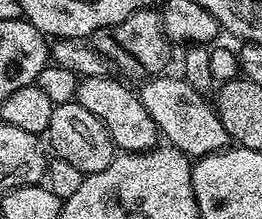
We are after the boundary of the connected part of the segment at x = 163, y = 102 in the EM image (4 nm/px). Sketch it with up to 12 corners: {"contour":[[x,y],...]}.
{"contour":[[183,77],[138,93],[167,145],[195,160],[227,150],[216,107]]}

